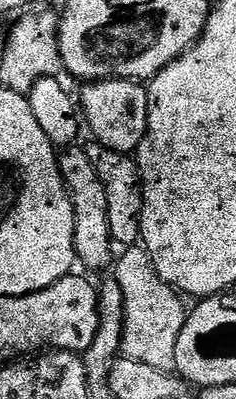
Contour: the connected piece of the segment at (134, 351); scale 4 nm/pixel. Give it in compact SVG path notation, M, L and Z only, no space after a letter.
M142 245L126 247L121 253L116 259L113 276L117 284L121 284L121 296L126 304L122 355L138 363L149 364L149 368L172 373L176 364L177 338L187 315L184 299L179 291L157 276L157 268Z

